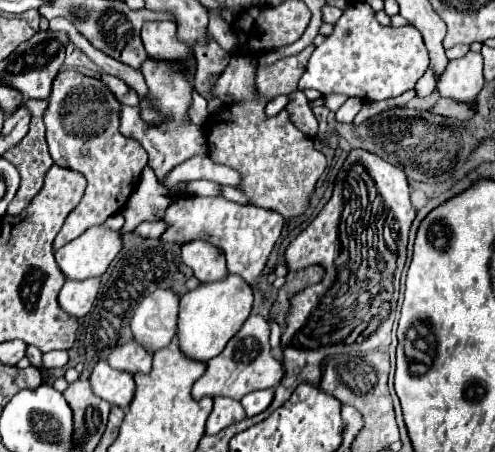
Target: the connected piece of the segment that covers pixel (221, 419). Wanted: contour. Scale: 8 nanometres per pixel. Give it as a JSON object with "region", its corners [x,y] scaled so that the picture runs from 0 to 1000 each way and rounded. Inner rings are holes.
{"region":[[[436,878],[432,883],[432,909],[428,909],[428,918],[420,923],[420,936],[416,936],[416,958],[436,962],[453,945],[481,936],[493,923],[497,923],[497,909],[485,896],[485,887],[473,887],[465,878]]]}

